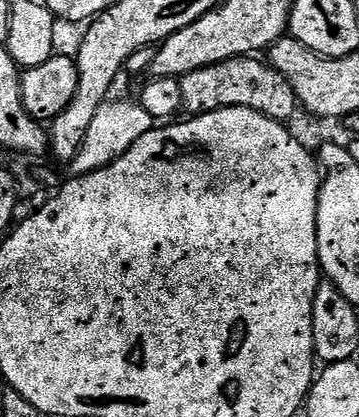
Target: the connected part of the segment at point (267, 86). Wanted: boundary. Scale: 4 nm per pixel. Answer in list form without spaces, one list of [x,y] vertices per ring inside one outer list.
[[[254,55],[232,57],[184,74],[180,79],[182,109],[188,111],[187,114],[197,115],[224,107],[248,107],[260,111],[260,115],[268,115],[273,121],[289,122],[289,117],[300,109],[292,83],[288,83],[274,65],[258,60],[262,59]]]

